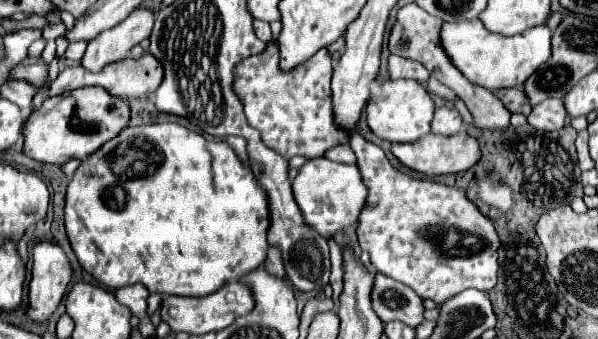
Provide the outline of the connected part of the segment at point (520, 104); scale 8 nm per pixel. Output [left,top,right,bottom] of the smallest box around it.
[495,88,531,114]

